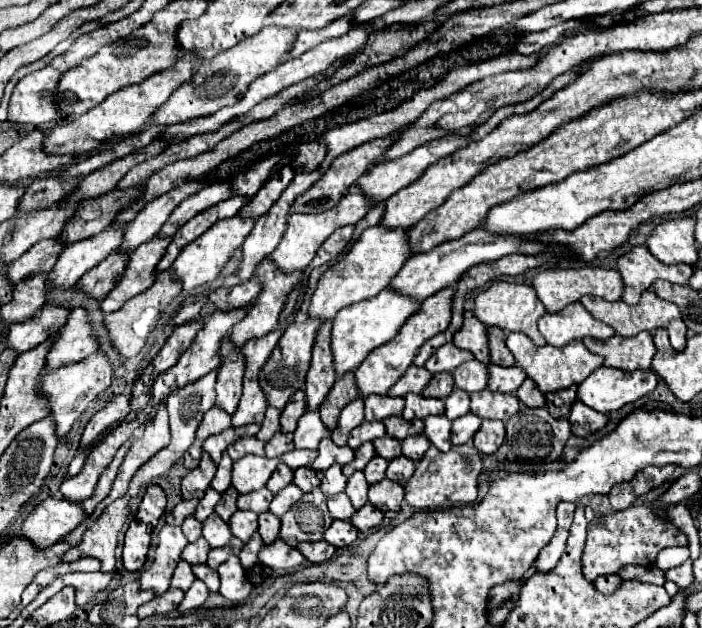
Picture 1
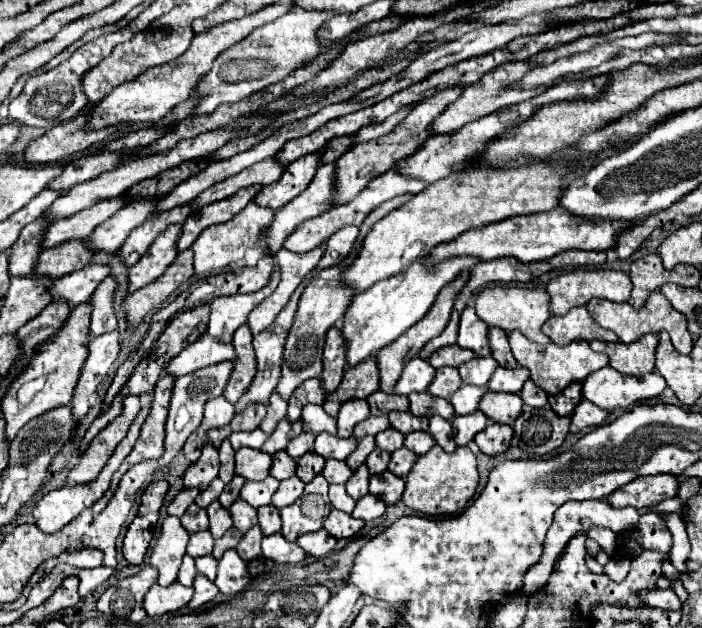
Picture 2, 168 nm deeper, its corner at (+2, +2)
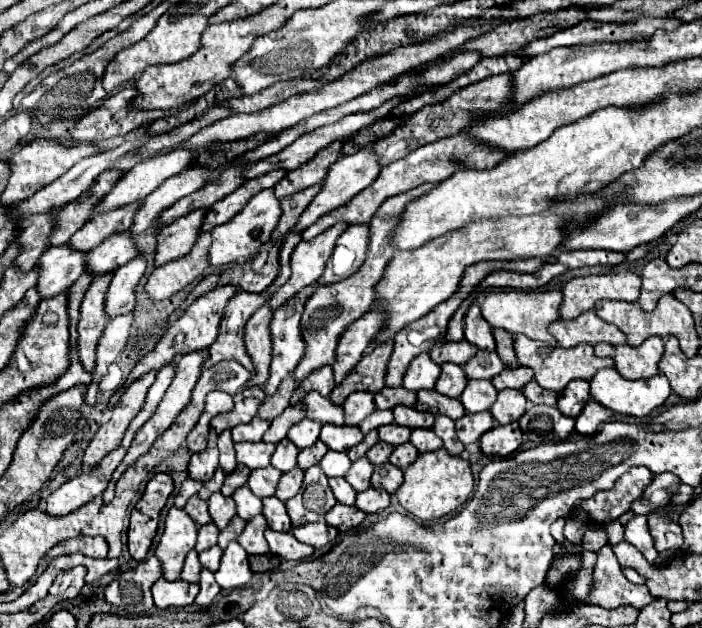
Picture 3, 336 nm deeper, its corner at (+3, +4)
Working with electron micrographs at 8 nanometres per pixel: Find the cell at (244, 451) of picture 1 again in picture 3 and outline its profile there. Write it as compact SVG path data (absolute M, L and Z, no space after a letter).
M255 416L255 420L251 420L249 424L241 424L231 430L233 442L259 442L263 438L263 434L267 432L267 428L269 428L269 424L265 420L261 420L259 416Z

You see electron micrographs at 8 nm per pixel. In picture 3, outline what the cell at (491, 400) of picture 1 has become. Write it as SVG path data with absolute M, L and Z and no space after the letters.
M503 390L497 394L497 400L489 412L497 420L497 424L511 424L517 422L525 410L527 410L527 400L521 390Z

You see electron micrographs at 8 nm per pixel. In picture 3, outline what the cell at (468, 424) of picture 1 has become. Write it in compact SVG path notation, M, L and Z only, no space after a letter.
M479 412L479 414L465 414L455 422L457 426L457 438L467 446L481 438L483 432L491 430L495 426L495 420L491 412Z

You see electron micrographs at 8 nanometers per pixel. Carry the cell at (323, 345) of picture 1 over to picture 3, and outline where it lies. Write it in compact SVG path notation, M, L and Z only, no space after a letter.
M367 312L359 320L351 322L345 332L341 334L337 342L337 352L335 352L335 364L333 364L333 374L335 374L335 384L339 384L361 360L363 352L367 350L369 342L377 336L379 328L383 328L383 312Z

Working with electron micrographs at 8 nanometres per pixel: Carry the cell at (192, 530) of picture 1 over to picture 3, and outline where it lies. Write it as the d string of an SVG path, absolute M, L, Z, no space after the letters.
M191 496L183 508L191 520L197 524L197 526L205 526L211 522L211 516L209 516L209 510L207 510L207 502L201 500L199 496Z

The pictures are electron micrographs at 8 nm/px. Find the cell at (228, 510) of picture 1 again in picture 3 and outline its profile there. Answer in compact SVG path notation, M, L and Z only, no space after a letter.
M239 464L227 478L225 478L225 484L223 484L223 488L221 488L221 494L223 496L231 496L237 488L241 488L245 482L247 482L247 478L249 478L249 468L243 468L243 464Z

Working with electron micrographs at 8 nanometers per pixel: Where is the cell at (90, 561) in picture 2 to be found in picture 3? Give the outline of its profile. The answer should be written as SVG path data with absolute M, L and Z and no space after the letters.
M79 536L79 538L73 538L73 540L67 540L67 542L57 544L49 552L49 556L73 554L73 552L81 552L81 554L85 554L89 558L105 558L107 556L107 542L101 536L95 536L95 538Z

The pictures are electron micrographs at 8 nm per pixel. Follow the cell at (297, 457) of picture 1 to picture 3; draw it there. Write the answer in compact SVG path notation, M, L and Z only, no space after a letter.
M305 418L303 422L299 422L297 426L293 426L293 428L289 430L287 438L291 438L291 442L293 442L299 450L303 450L303 448L309 448L309 446L313 446L313 444L317 442L319 430L321 430L321 426L319 426L315 420L307 420L307 418Z

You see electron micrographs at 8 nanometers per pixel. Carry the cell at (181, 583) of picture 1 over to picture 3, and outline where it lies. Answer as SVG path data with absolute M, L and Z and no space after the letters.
M191 550L185 558L185 566L183 566L183 572L181 572L181 578L187 580L187 582L197 582L199 580L199 572L201 572L201 564L199 564L199 558L197 558L197 552Z

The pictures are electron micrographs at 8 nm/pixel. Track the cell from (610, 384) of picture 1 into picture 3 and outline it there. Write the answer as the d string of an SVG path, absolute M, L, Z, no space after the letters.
M603 368L599 370L591 380L589 380L589 386L591 386L591 396L593 400L597 400L599 404L603 404L605 408L613 410L613 412L621 412L621 414L631 414L631 416L637 416L637 418L643 418L647 416L653 408L661 406L667 396L671 394L671 386L669 386L669 380L661 374L655 374L653 378L647 378L647 380L625 380L623 376L619 376L619 372L615 368Z

